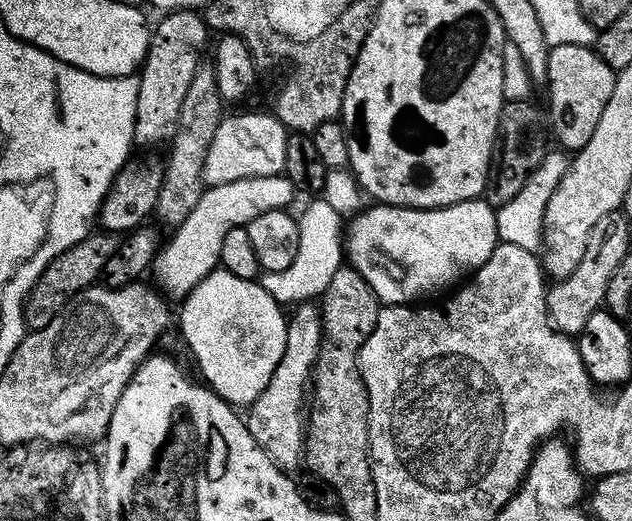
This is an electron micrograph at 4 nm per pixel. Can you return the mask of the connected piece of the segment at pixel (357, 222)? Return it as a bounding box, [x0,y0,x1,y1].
[347,199,499,306]

